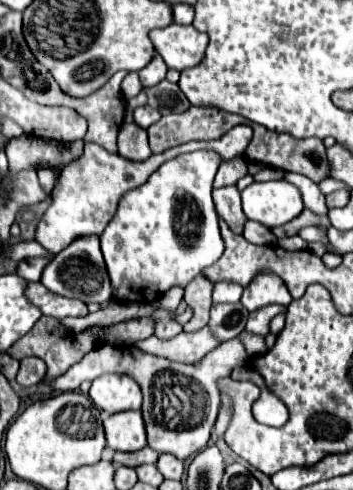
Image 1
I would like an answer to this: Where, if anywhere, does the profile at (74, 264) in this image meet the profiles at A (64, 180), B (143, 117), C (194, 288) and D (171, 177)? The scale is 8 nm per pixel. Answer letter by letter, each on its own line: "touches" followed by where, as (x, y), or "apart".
A: touches (75, 240)
B: apart
C: apart
D: touches (106, 266)

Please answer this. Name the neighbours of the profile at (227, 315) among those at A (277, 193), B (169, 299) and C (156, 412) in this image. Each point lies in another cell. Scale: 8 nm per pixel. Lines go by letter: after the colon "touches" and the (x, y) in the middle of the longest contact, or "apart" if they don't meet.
A: apart
B: apart
C: touches (227, 340)

